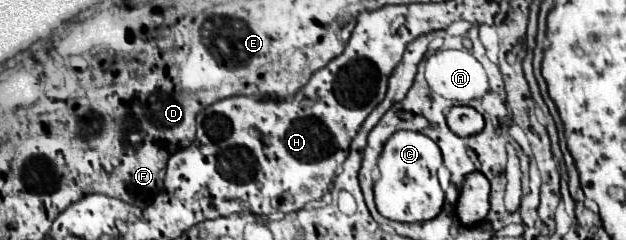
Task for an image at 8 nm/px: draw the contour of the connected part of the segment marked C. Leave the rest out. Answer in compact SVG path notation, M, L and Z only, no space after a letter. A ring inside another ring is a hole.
M400 130L386 142L380 158L378 168L380 172L390 172L392 176L380 176L380 180L374 184L374 198L380 214L384 214L390 220L398 222L424 222L438 216L444 204L444 190L438 182L438 168L442 166L442 154L434 140L420 132L412 130ZM386 180L394 184L386 184Z

